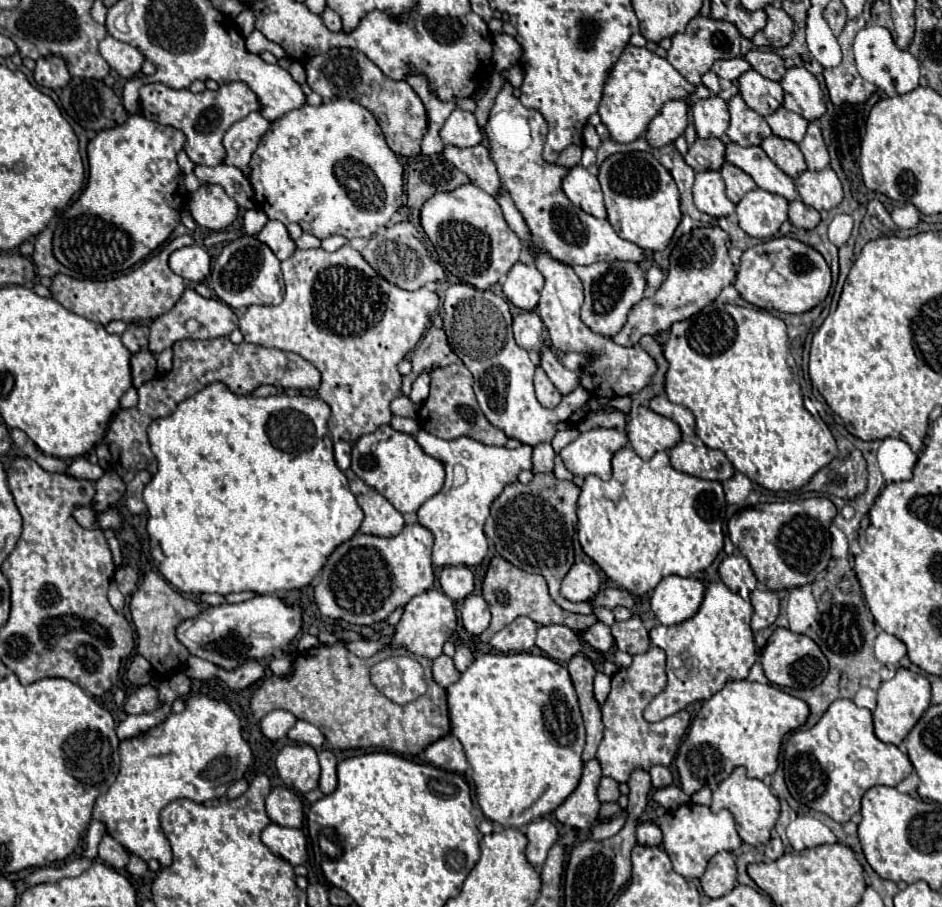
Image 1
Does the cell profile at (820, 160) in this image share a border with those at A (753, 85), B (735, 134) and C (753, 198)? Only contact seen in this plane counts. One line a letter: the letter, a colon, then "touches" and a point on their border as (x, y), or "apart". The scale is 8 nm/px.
A: apart
B: apart
C: apart

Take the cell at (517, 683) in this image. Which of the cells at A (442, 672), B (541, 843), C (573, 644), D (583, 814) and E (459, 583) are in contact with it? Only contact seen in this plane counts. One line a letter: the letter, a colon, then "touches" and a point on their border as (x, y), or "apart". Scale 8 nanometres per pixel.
A: touches (454, 682)
B: touches (535, 818)
C: touches (555, 659)
D: touches (572, 790)
E: apart

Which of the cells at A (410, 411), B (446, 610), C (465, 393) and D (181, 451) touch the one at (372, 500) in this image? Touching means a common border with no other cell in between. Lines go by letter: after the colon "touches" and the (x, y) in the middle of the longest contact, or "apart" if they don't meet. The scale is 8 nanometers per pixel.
A: apart
B: apart
C: apart
D: touches (355, 500)

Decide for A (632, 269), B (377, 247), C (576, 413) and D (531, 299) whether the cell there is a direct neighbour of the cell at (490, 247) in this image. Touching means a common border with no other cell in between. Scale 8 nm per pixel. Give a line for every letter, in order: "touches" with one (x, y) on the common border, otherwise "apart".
A: apart
B: touches (427, 239)
C: touches (474, 286)
D: touches (509, 270)

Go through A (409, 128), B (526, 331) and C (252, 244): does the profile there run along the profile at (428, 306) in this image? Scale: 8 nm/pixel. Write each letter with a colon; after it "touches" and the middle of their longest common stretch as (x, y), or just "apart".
A: apart
B: apart
C: touches (282, 291)

